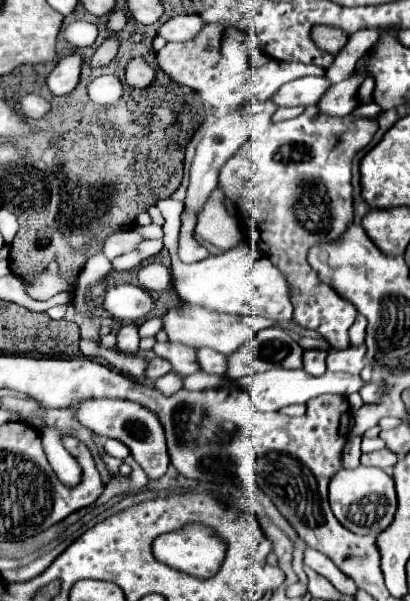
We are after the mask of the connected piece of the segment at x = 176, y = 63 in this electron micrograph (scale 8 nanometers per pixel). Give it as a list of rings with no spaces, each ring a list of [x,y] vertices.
[[[210,23],[206,25],[198,37],[184,41],[184,43],[168,43],[164,49],[158,51],[158,65],[164,69],[164,73],[168,73],[176,83],[192,87],[196,91],[206,89],[208,85],[212,85],[212,77],[214,77],[214,67],[218,65],[218,61],[222,59],[220,55],[220,41],[222,41],[222,23]]]

